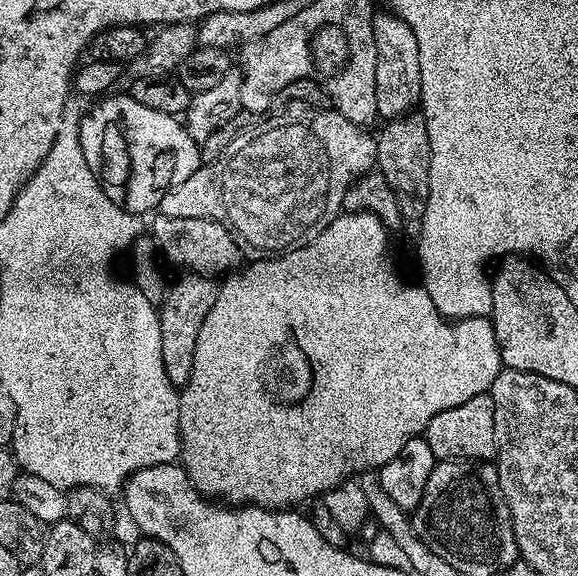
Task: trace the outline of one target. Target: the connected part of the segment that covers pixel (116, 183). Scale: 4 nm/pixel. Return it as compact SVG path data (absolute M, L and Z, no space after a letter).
M130 93L115 94L108 94L92 102L95 104L92 107L88 106L80 118L81 153L85 153L89 169L93 169L97 181L110 199L131 214L142 216L143 211L154 212L159 206L161 197L165 197L165 193L172 187L181 185L181 181L193 177L193 173L201 165L201 158L199 159L201 147L193 141L193 137L189 137L186 126L176 116L157 113L157 109L149 109L141 105L141 101L137 101Z

